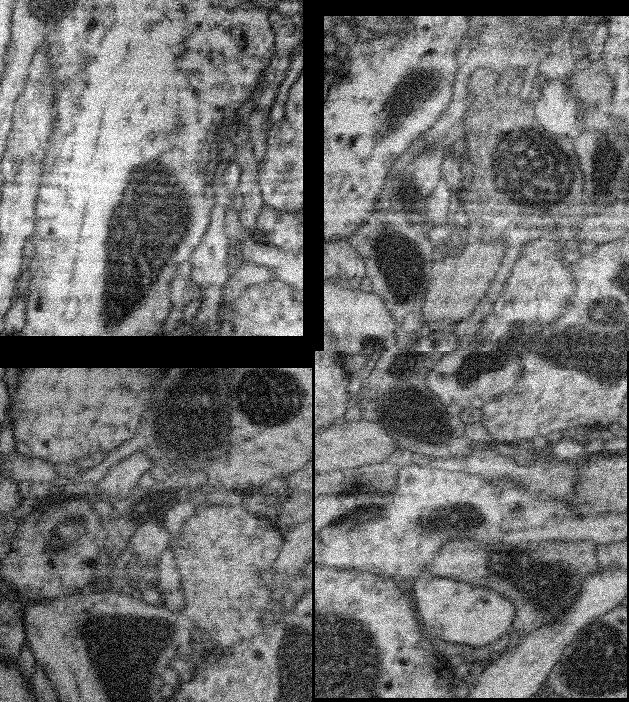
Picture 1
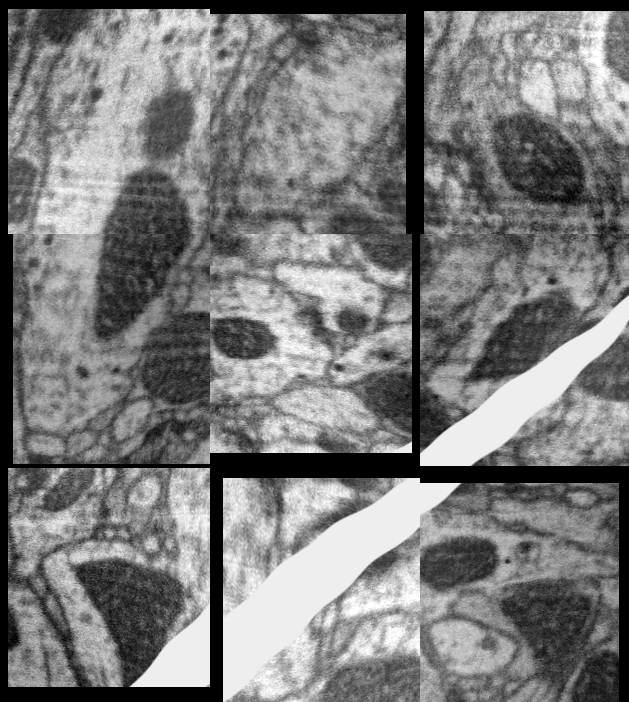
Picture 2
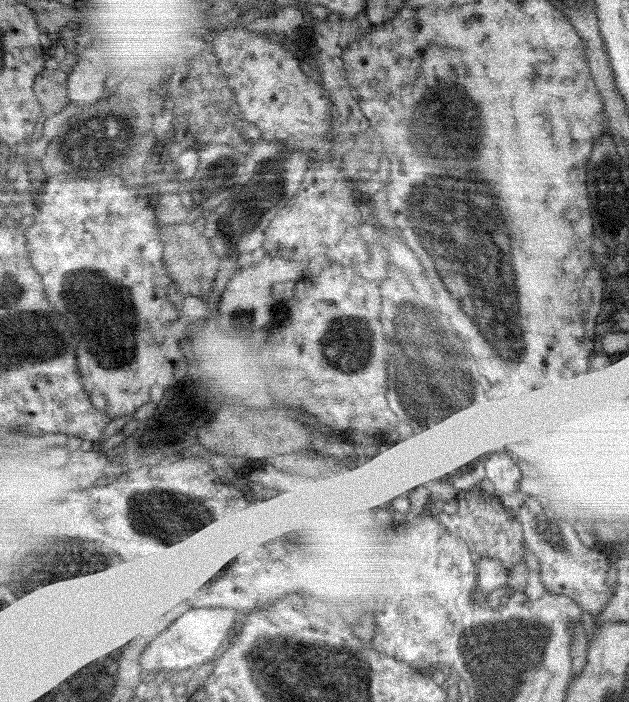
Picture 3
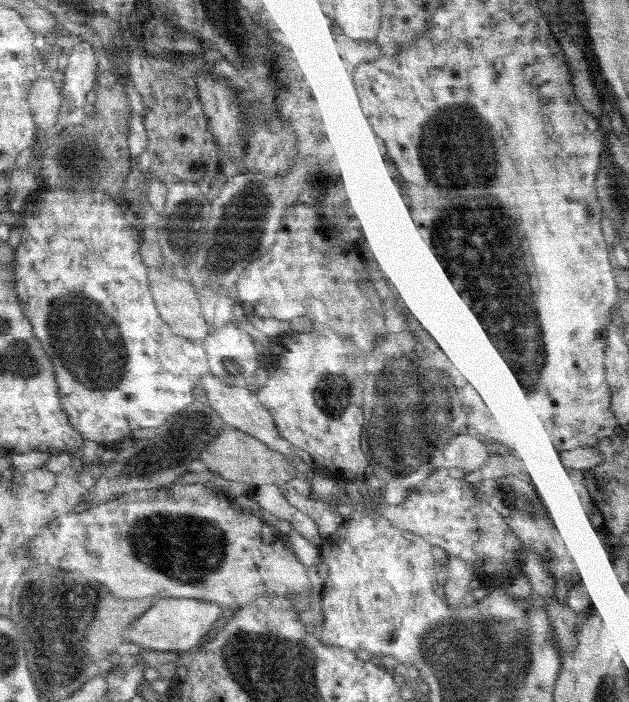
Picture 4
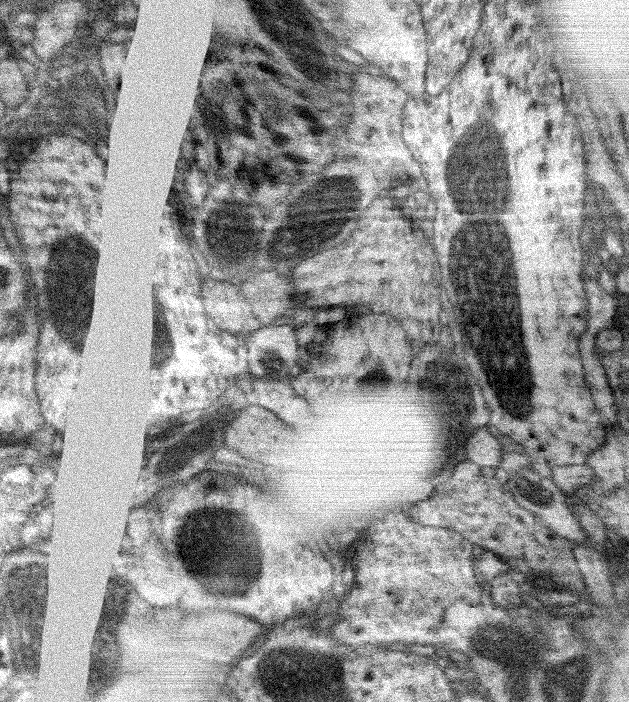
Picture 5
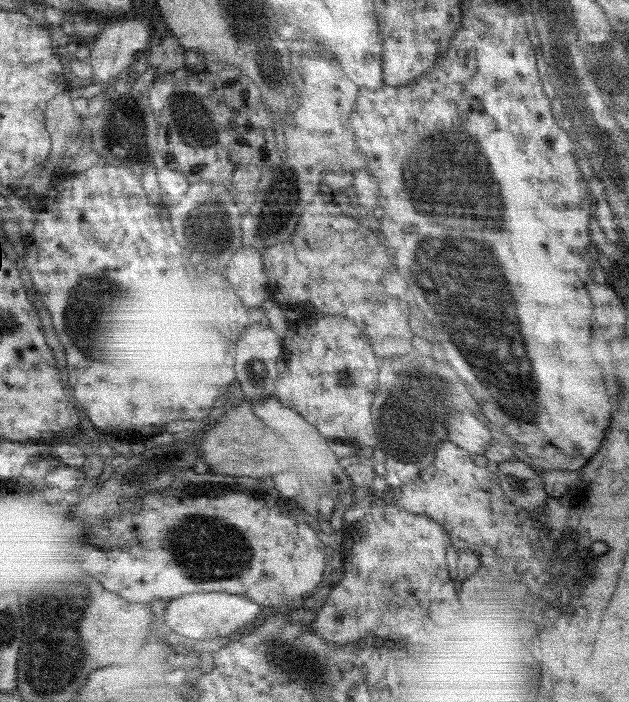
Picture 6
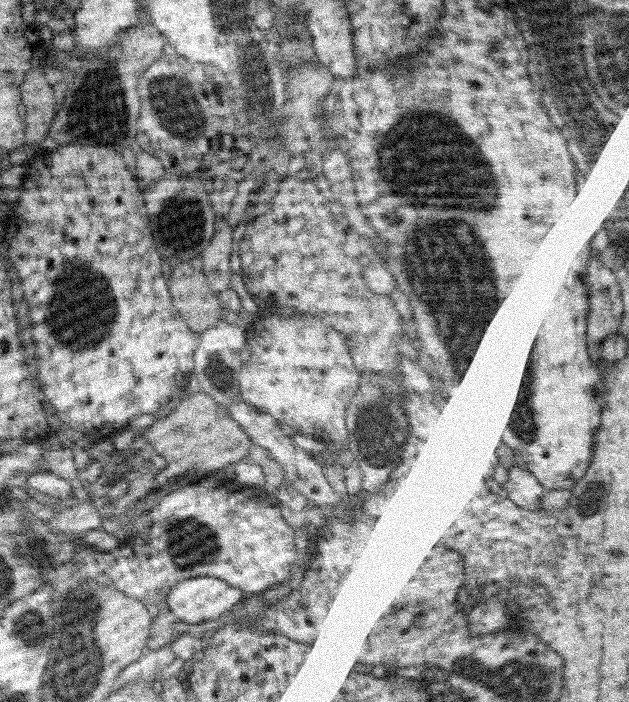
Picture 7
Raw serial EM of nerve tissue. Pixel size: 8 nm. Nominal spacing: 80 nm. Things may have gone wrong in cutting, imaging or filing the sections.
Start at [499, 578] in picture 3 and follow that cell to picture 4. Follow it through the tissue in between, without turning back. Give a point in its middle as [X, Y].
[457, 586]

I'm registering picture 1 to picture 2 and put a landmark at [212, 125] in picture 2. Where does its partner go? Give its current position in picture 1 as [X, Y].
[240, 131]

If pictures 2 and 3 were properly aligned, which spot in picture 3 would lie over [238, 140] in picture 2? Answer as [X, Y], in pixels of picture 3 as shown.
[347, 132]

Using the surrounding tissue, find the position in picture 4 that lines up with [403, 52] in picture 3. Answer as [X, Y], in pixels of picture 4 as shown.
[411, 69]

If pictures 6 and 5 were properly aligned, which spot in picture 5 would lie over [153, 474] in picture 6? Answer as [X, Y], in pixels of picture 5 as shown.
[174, 470]

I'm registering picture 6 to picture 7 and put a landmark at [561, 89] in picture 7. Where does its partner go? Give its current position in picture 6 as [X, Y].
[562, 92]

